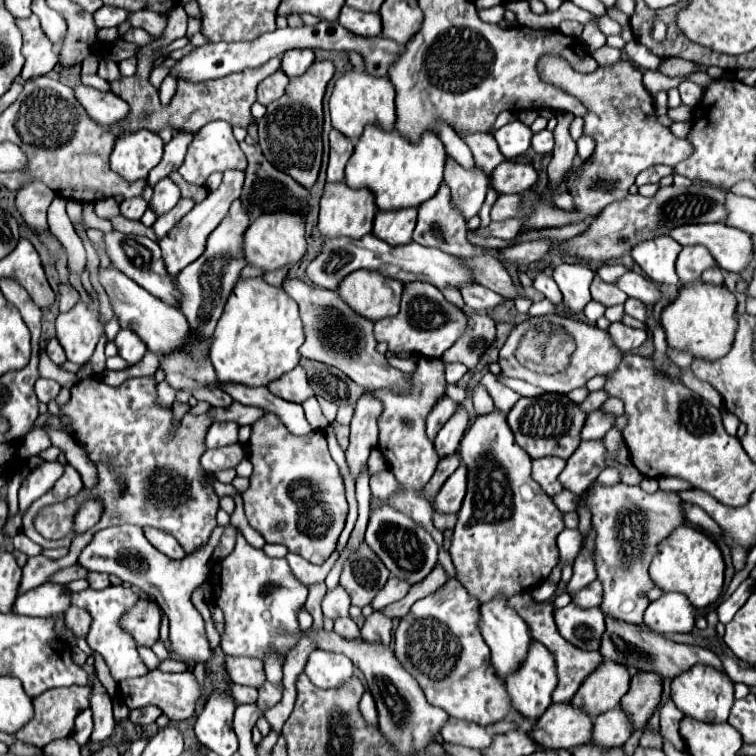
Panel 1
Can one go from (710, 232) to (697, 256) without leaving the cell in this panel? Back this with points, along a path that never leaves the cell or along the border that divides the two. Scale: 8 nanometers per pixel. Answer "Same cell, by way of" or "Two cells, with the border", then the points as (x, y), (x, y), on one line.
Two cells, with the border (683, 246), (701, 245), (706, 247), (716, 260), (718, 267)

